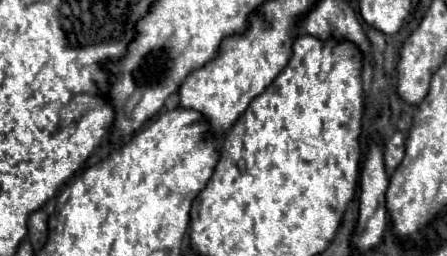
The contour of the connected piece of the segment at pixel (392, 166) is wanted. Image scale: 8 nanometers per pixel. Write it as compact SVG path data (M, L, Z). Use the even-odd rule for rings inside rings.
M397 131L385 143L385 171L387 171L387 175L395 173L397 165L403 161L403 157L405 157L405 135Z

